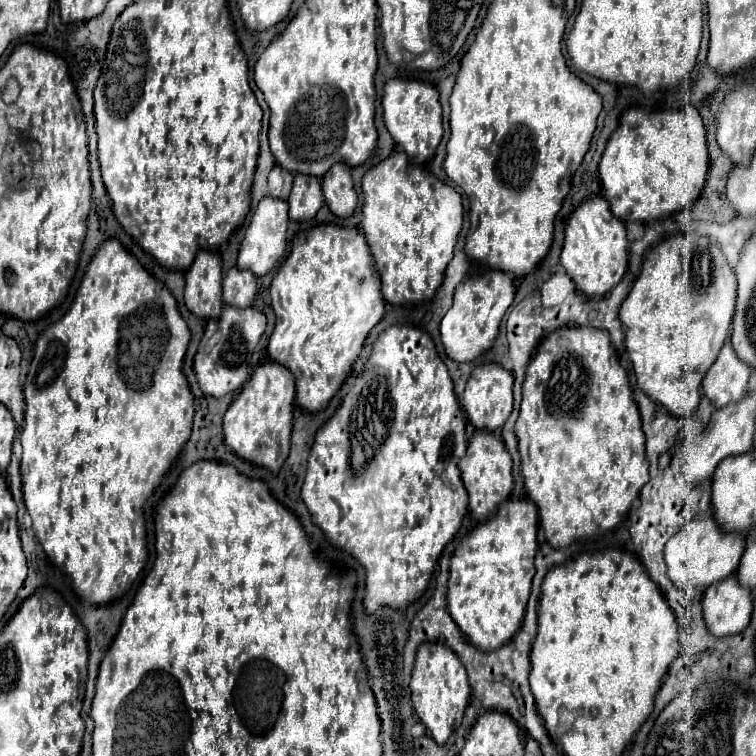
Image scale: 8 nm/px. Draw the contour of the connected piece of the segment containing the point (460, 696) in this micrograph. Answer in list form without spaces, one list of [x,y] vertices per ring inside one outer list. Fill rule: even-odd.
[[[424,642],[416,654],[410,690],[412,690],[412,702],[414,702],[416,716],[426,726],[426,732],[434,738],[434,742],[438,746],[444,746],[450,734],[462,724],[464,710],[470,702],[468,674],[460,658],[448,646],[442,646],[438,642]]]

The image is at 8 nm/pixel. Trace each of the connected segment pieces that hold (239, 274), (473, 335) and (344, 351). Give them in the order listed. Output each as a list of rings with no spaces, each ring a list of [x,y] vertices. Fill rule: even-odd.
[[[230,268],[224,274],[224,304],[234,308],[250,308],[256,296],[256,278],[250,270]]]
[[[486,270],[478,276],[470,276],[456,288],[454,304],[440,322],[440,340],[444,352],[454,362],[472,362],[480,354],[492,348],[498,334],[498,326],[506,310],[514,300],[514,278],[500,270]]]
[[[320,224],[308,232],[296,234],[290,256],[282,262],[278,274],[272,280],[270,298],[272,310],[276,314],[276,328],[268,340],[268,356],[272,362],[280,362],[294,374],[296,404],[302,410],[324,410],[344,384],[346,376],[352,372],[352,366],[364,348],[370,330],[384,316],[380,274],[364,234],[356,228],[340,228],[334,224]]]

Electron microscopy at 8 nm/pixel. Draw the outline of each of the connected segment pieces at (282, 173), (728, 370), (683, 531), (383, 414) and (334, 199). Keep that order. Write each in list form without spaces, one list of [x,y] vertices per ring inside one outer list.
[[[274,166],[270,176],[268,176],[270,196],[280,198],[280,200],[288,200],[290,190],[292,190],[292,182],[294,182],[294,176],[288,170],[284,170],[280,166]]]
[[[726,342],[712,368],[706,372],[702,380],[702,390],[716,408],[722,408],[726,404],[742,400],[748,394],[748,378],[750,366],[742,362],[736,356],[732,344]]]
[[[694,516],[666,544],[668,578],[680,590],[706,590],[710,584],[732,576],[744,552],[744,536],[724,532],[712,516]]]
[[[412,324],[384,330],[354,388],[330,422],[318,430],[302,486],[302,500],[312,522],[332,546],[348,552],[364,566],[366,614],[384,606],[406,608],[428,590],[442,550],[456,536],[468,512],[468,494],[458,472],[458,460],[466,454],[466,444],[464,416],[448,368],[440,360],[430,334]]]
[[[342,162],[334,164],[322,178],[322,192],[324,192],[326,204],[332,210],[332,214],[340,218],[350,218],[354,214],[358,196],[354,190],[350,166]]]

